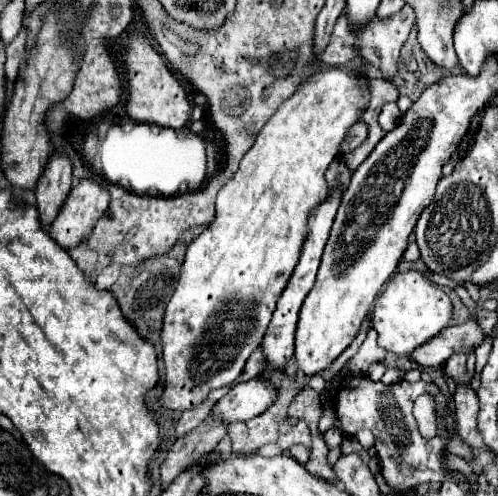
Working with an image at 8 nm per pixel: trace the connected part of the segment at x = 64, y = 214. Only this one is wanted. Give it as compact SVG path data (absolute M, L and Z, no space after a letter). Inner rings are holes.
M94 180L74 182L66 204L50 226L50 236L62 248L74 248L92 232L98 218L106 212L110 194Z

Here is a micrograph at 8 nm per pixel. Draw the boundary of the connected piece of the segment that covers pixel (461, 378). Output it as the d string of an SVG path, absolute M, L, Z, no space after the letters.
M458 352L452 354L446 362L444 374L448 374L456 384L458 382L470 382L474 376L474 366L476 366L476 356L474 352Z

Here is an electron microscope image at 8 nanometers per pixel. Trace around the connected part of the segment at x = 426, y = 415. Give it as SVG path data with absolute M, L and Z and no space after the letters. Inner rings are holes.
M422 394L420 398L416 398L414 416L418 420L420 434L424 438L434 438L436 426L438 426L438 412L436 412L436 400L432 394Z

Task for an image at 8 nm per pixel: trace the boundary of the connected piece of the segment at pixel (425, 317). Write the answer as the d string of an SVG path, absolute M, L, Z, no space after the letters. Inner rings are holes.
M408 270L398 272L388 280L388 284L384 286L382 294L374 304L370 326L378 332L378 346L398 356L406 356L410 354L410 350L422 346L422 342L428 342L428 338L434 338L434 334L446 328L450 320L452 304L448 294L436 288L426 274L418 270Z

